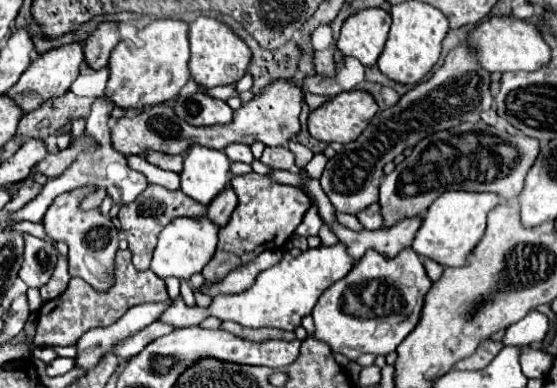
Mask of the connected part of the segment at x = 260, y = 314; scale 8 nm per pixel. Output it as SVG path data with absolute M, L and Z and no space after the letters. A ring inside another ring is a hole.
M339 241L331 247L319 245L315 249L307 249L301 255L293 257L289 249L283 249L283 259L279 265L273 265L271 269L265 269L259 273L255 285L247 289L245 293L239 295L219 295L213 299L211 307L201 309L201 307L187 307L183 303L183 297L179 295L171 307L161 315L163 323L171 323L175 327L193 327L199 325L205 317L213 315L221 321L235 321L243 327L259 329L259 327L275 327L281 331L295 331L301 325L301 319L305 315L311 315L319 295L343 279L355 265L347 253L347 247Z

